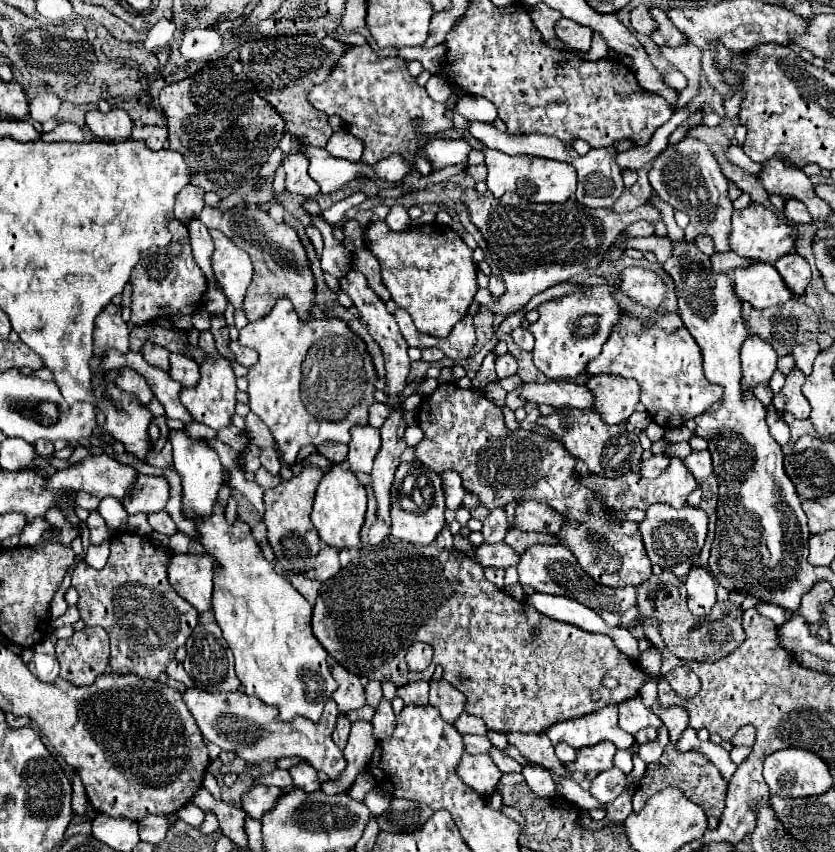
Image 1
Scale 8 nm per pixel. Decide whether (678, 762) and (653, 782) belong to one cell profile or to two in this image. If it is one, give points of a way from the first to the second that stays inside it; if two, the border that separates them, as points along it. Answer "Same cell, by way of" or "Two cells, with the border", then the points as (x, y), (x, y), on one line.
Same cell, by way of (671, 774)

